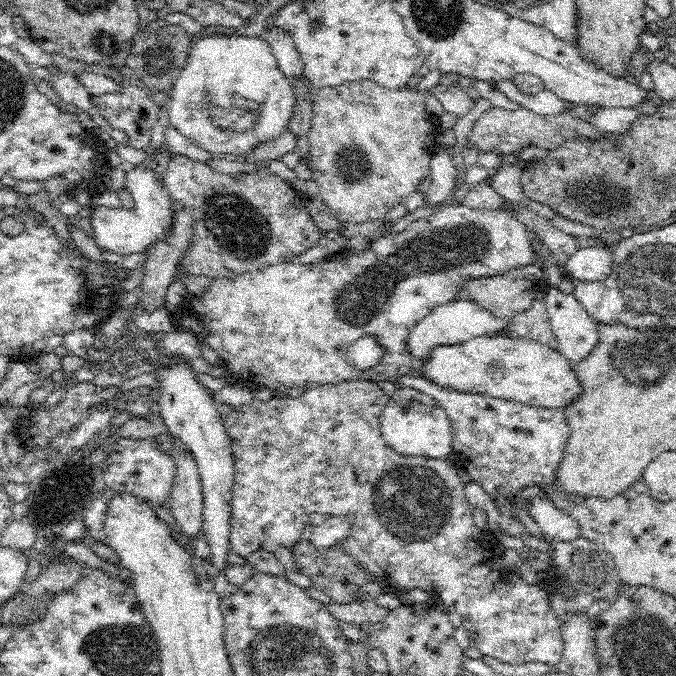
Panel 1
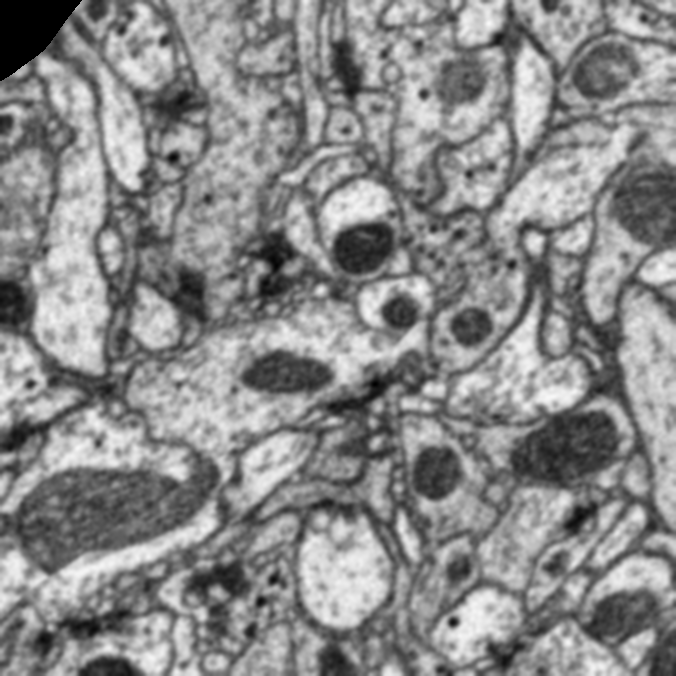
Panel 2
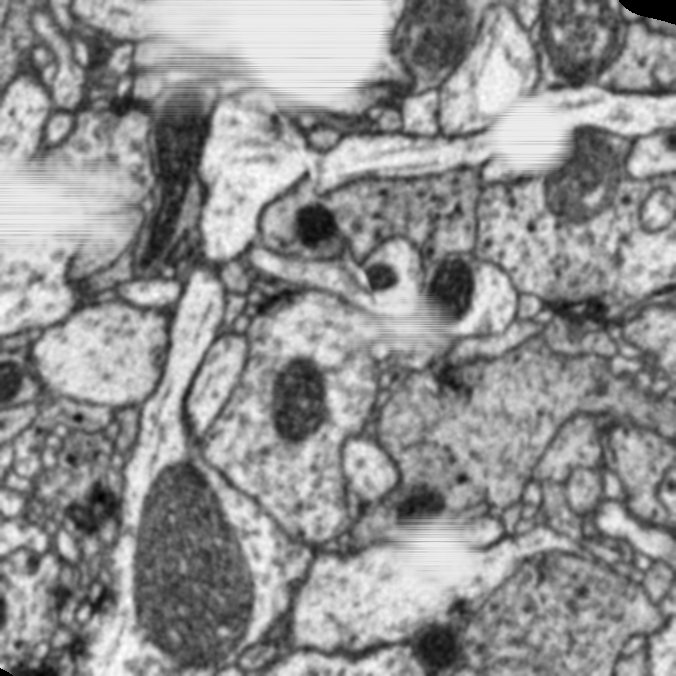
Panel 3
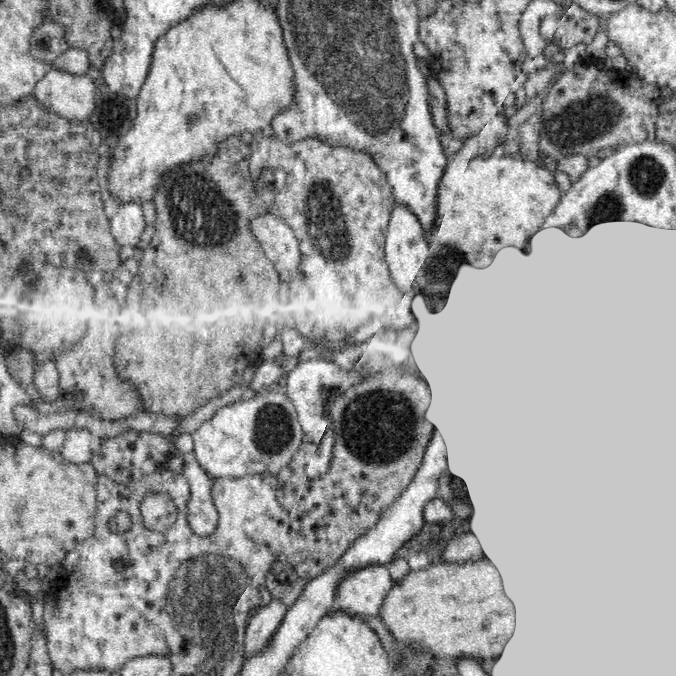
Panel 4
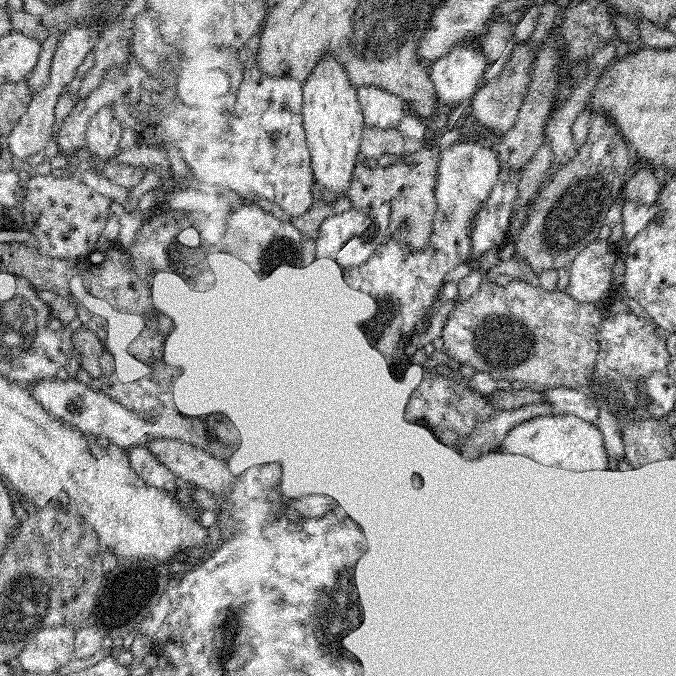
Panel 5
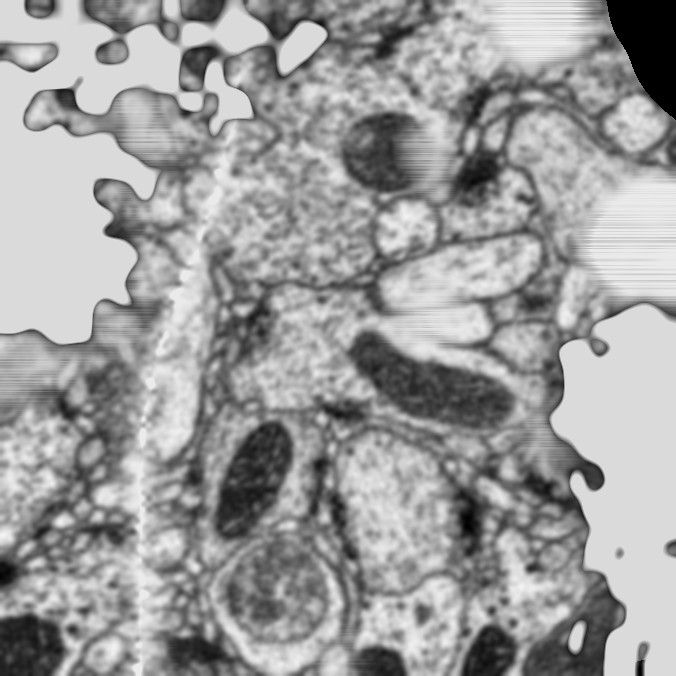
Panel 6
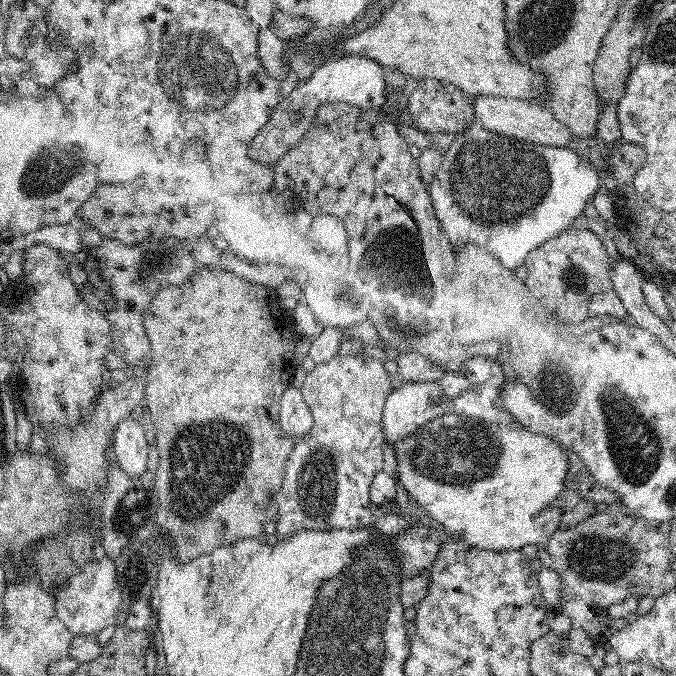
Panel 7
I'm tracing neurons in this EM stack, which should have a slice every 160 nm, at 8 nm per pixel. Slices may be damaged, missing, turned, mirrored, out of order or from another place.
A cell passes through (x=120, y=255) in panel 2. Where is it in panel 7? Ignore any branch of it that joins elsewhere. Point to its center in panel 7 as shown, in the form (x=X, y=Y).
(x=130, y=442)

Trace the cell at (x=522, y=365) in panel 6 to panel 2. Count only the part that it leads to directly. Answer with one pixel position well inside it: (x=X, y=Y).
(x=451, y=252)

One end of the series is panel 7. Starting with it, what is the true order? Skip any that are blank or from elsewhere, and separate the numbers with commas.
7, 4, 3, 2, 5, 1, 6

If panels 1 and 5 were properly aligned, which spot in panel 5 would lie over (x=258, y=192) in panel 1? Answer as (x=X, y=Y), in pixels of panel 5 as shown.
(x=464, y=431)

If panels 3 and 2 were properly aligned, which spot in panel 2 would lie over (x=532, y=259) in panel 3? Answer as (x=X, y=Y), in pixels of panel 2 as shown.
(x=389, y=140)

